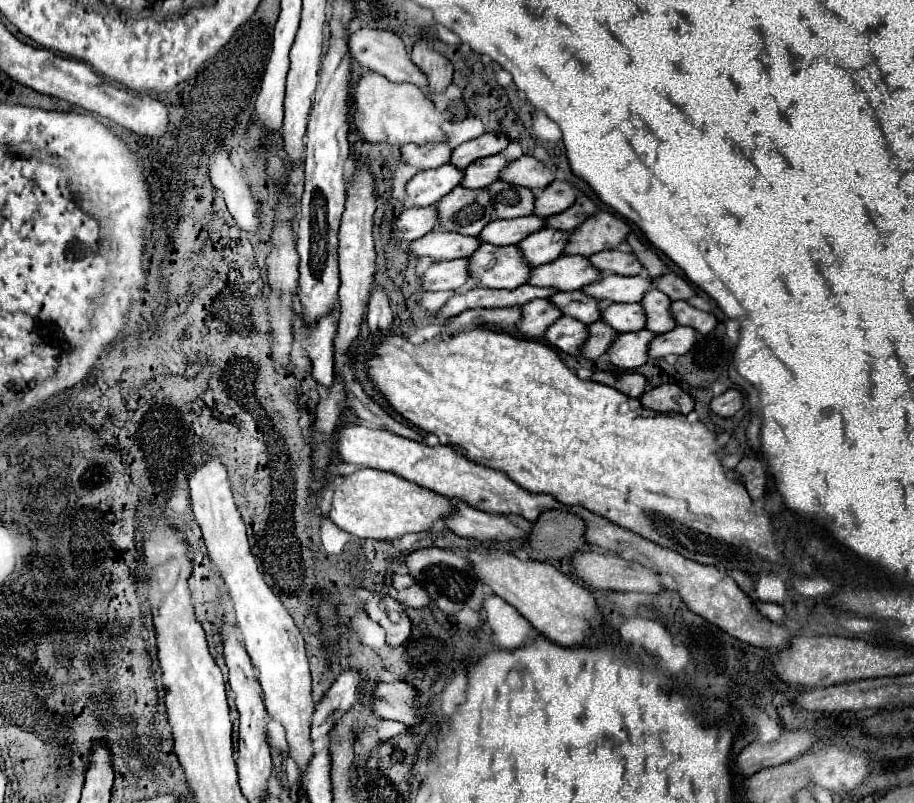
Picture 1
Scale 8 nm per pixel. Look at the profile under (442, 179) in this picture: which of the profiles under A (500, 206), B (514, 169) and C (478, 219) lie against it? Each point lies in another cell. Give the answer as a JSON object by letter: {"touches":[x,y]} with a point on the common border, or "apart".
{"A":"apart","B":"apart","C":{"touches":[446,193]}}

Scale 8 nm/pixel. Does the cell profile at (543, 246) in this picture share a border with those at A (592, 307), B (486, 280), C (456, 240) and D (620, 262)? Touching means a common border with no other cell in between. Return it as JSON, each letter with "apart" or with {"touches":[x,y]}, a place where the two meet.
{"A":"apart","B":{"touches":[523,256]},"C":"apart","D":"apart"}

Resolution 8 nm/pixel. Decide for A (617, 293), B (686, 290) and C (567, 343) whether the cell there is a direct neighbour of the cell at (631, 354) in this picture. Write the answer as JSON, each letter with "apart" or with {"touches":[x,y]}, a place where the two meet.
{"A":"apart","B":"apart","C":"apart"}

